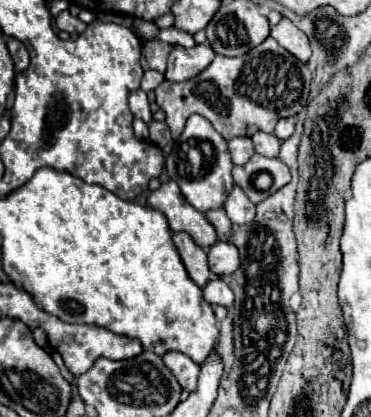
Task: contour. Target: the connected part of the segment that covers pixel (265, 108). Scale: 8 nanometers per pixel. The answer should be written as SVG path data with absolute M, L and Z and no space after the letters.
M267 37L259 47L243 57L215 55L211 65L197 77L181 83L163 81L157 89L157 105L167 113L165 123L173 139L179 139L189 115L199 113L211 121L215 131L225 139L253 137L257 131L273 133L281 117L291 117L307 105L311 87L309 67L283 49L273 37Z

